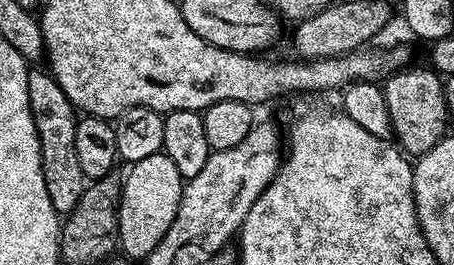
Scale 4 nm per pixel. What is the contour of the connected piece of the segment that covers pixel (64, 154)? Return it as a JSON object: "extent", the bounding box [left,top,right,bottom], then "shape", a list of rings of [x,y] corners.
{"extent":[27,70,87,214],"shape":[[[45,70],[30,71],[27,78],[27,98],[41,143],[41,165],[43,182],[47,182],[47,195],[51,197],[51,206],[55,206],[57,213],[68,214],[75,210],[76,203],[83,197],[87,185],[83,170],[79,166],[79,158],[75,154],[78,113],[67,98],[67,94],[63,94],[57,79]]]}

